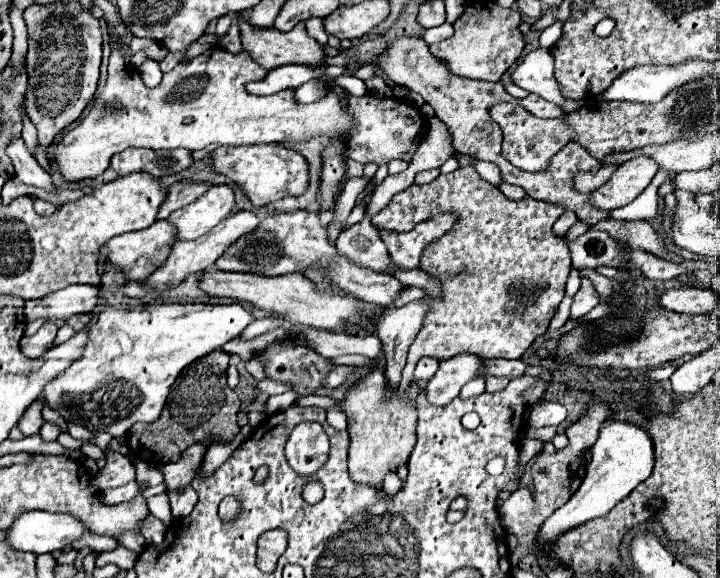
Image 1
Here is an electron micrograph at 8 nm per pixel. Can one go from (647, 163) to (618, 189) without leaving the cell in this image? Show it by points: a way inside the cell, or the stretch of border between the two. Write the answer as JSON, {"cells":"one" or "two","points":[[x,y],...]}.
{"cells":"one","points":[[634,182]]}

